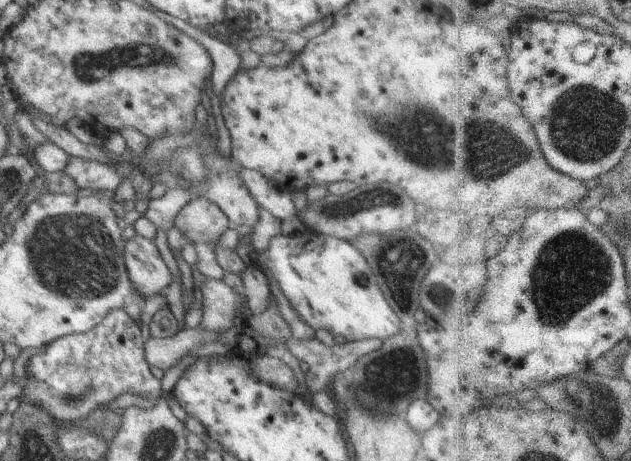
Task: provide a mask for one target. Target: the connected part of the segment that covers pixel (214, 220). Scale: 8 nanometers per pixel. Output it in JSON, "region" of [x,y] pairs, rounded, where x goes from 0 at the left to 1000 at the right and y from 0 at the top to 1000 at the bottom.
{"region":[[[306,427],[277,466],[274,492],[288,499],[296,525],[341,542],[341,525],[360,503],[363,479],[341,440],[325,427]]]}

